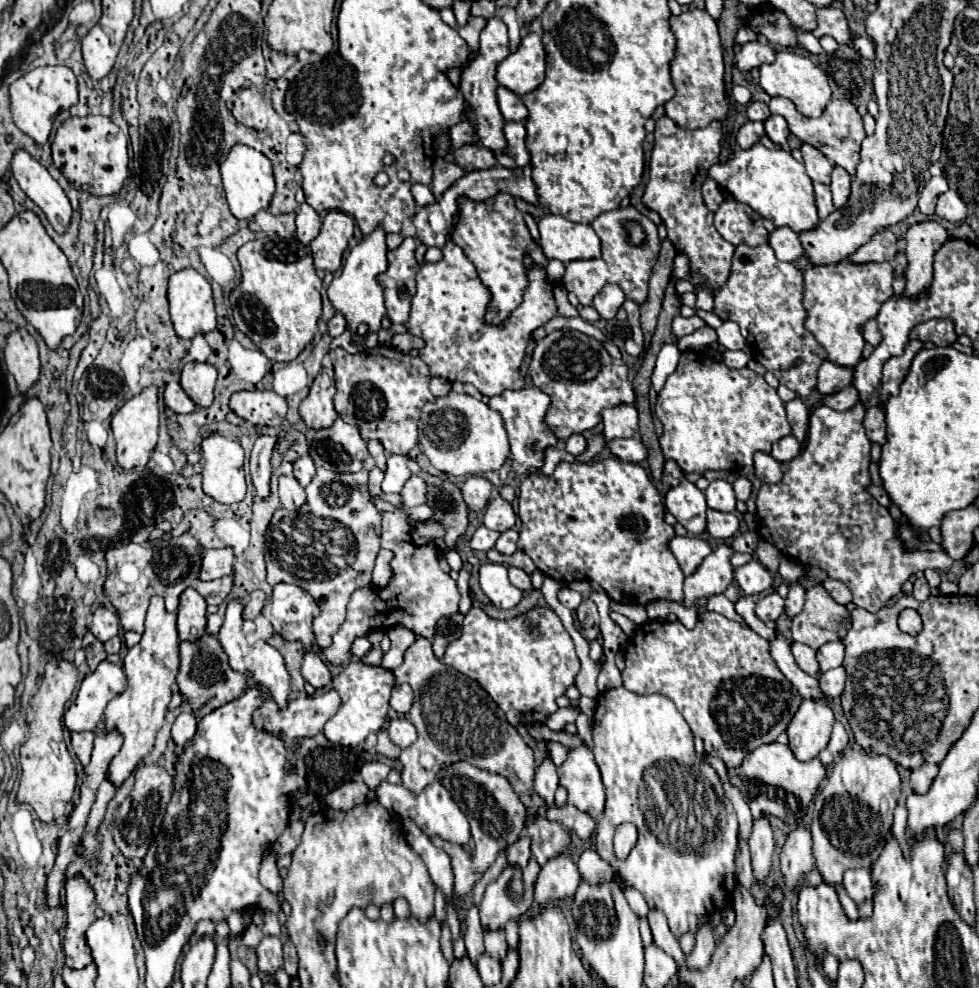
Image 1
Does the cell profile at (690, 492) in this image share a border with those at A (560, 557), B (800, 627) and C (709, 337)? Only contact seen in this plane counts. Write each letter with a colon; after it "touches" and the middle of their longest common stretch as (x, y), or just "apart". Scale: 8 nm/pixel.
A: touches (664, 502)
B: apart
C: apart

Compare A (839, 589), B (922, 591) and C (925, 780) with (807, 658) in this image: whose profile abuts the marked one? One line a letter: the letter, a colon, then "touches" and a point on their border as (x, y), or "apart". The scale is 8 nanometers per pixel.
A: apart
B: apart
C: apart

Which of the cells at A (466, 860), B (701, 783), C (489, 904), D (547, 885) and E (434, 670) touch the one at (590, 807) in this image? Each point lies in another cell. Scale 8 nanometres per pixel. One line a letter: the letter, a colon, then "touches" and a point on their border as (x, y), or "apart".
A: apart
B: touches (601, 781)
C: apart
D: apart
E: touches (581, 810)

